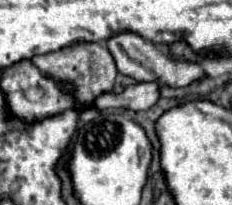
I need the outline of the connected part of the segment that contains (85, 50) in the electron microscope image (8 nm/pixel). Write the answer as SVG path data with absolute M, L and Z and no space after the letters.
M76 42L68 48L62 48L58 52L48 52L48 54L36 54L32 56L32 62L42 70L42 74L58 78L58 80L70 80L74 84L74 94L76 100L82 108L92 106L92 100L102 94L102 92L110 92L114 86L114 78L118 74L116 70L116 62L112 58L112 54L108 52L108 48L104 48L104 44L100 42Z

